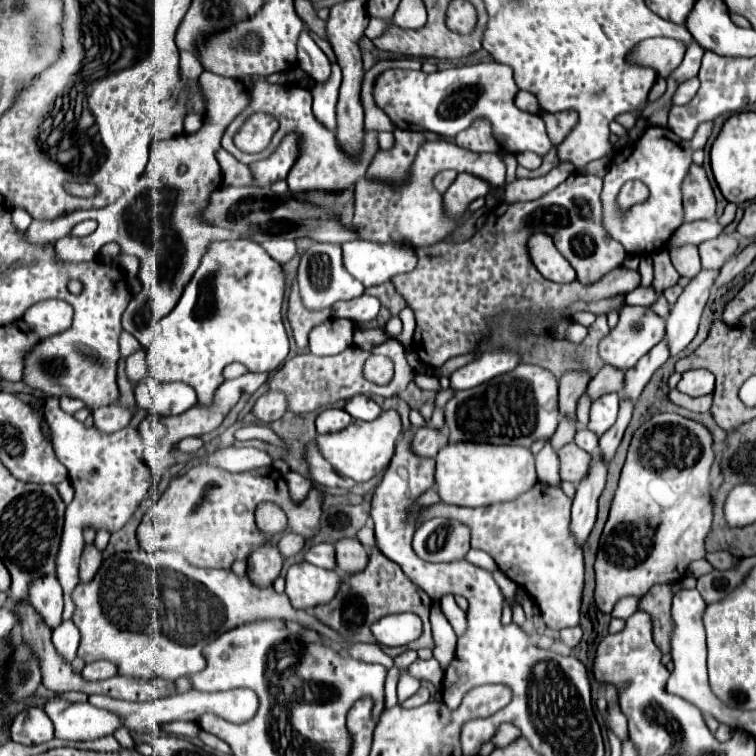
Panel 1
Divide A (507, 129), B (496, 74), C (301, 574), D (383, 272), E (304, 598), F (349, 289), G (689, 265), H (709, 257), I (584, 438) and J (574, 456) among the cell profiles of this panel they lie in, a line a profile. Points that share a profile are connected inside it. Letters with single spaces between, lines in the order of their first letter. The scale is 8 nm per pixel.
A B
C E
D
F
G
H
I
J

